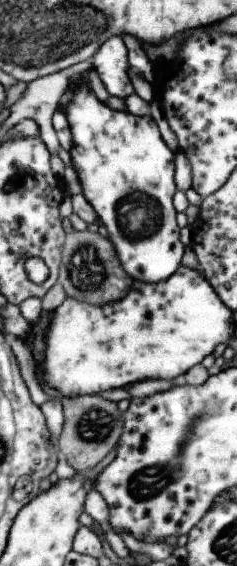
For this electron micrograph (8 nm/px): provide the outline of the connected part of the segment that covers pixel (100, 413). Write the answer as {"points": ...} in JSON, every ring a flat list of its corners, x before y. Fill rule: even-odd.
{"points":[[82,395,64,397,63,429,59,438,60,456,67,460,77,473,84,473,100,461,119,444,125,425,123,412,118,409,117,402,103,398,100,395]]}

